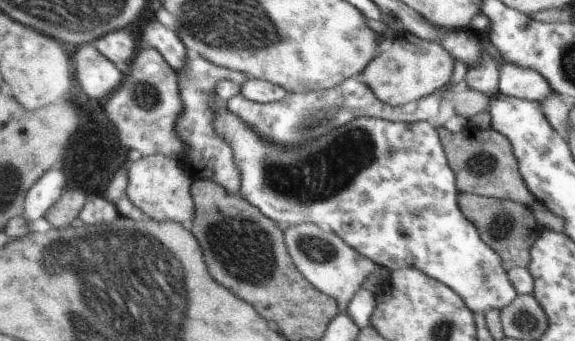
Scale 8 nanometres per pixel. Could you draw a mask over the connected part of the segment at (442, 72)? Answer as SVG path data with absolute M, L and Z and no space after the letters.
M411 33L398 35L389 48L386 48L361 71L360 77L372 88L378 99L394 106L406 105L418 101L425 96L434 95L444 89L452 79L452 56L438 43L420 39Z

